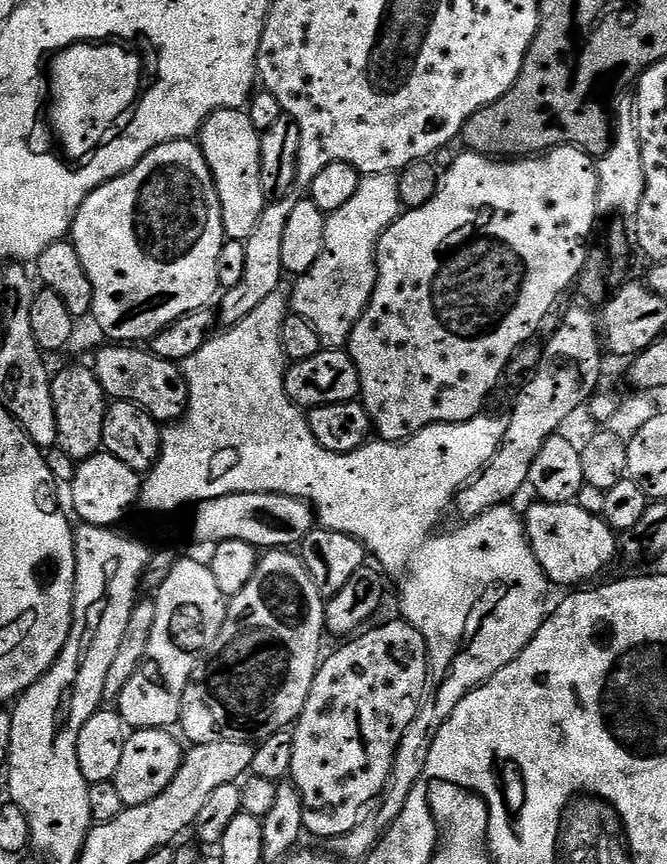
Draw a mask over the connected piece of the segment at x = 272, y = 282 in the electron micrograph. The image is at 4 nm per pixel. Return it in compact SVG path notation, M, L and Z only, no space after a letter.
M289 194L265 203L264 213L258 218L258 226L254 226L254 230L244 241L246 267L242 273L242 282L227 289L218 300L218 320L224 328L232 328L242 322L242 318L249 316L264 299L270 298L270 294L281 291L280 279L285 279L286 276L282 266L282 237L286 230L286 218L290 218L296 202L297 197Z

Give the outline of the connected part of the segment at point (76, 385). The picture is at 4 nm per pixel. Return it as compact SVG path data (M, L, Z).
M72 364L51 377L54 418L58 418L56 444L74 461L90 458L104 447L104 427L110 398L102 390L95 371L84 364Z

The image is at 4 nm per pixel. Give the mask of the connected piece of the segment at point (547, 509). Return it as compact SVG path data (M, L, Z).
M540 500L535 503L529 506L528 513L523 513L524 529L528 532L529 546L553 585L584 586L592 582L587 580L611 566L616 552L618 556L618 536L603 516L590 514L574 502L559 504Z

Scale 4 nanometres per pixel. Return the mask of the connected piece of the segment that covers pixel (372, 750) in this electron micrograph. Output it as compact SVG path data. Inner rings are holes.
M403 618L371 628L341 643L344 645L333 656L323 657L305 708L291 729L294 762L290 780L302 794L304 831L309 837L321 836L325 842L354 830L365 809L379 797L386 786L402 734L406 734L406 726L414 722L428 691L428 651L422 634Z

